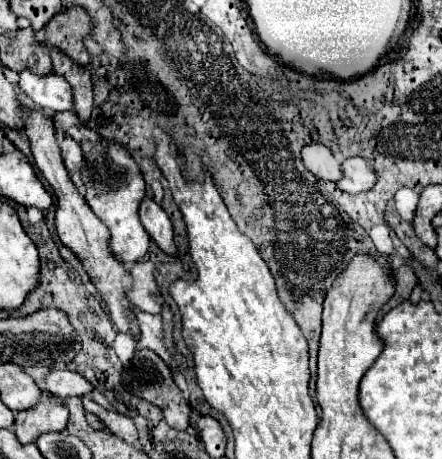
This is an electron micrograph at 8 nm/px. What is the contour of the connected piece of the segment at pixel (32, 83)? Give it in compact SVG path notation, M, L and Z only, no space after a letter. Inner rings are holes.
M20 72L20 90L40 108L48 112L66 112L74 108L70 84L58 76L36 76L32 72Z

